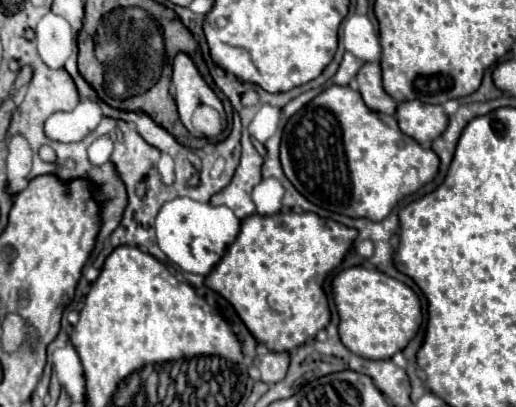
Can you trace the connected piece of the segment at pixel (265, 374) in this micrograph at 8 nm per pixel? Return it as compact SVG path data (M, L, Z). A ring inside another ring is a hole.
M266 351L264 355L260 355L254 365L260 371L260 379L264 383L278 383L286 377L288 365L290 365L290 353L274 353L274 351Z

